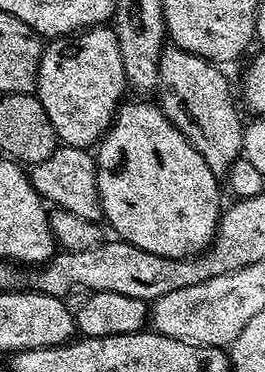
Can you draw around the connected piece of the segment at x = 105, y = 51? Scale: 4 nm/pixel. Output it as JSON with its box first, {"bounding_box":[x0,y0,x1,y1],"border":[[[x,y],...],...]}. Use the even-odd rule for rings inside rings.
{"bounding_box":[37,26,128,149],"border":[[[96,26],[78,34],[57,36],[44,43],[37,95],[63,144],[86,149],[98,145],[115,123],[115,114],[125,100],[123,91],[128,88],[114,27]]]}

